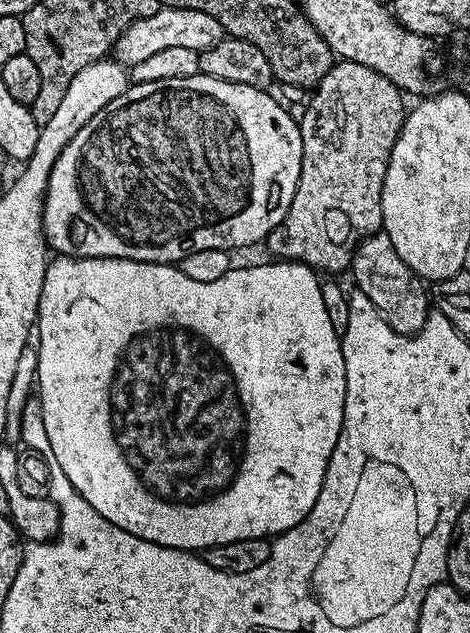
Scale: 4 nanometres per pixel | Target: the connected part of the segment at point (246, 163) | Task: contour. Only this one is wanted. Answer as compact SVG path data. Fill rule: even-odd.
M191 75L185 79L163 79L132 83L110 105L98 109L82 129L62 149L54 169L50 173L48 191L44 195L44 237L47 246L56 255L75 255L78 259L102 257L103 259L137 259L143 263L179 264L190 253L202 249L222 249L231 252L232 247L248 247L251 243L263 244L268 235L280 224L290 210L290 201L296 192L302 169L302 137L300 124L291 120L287 106L279 103L267 90L238 85L230 81L218 81L205 75Z

